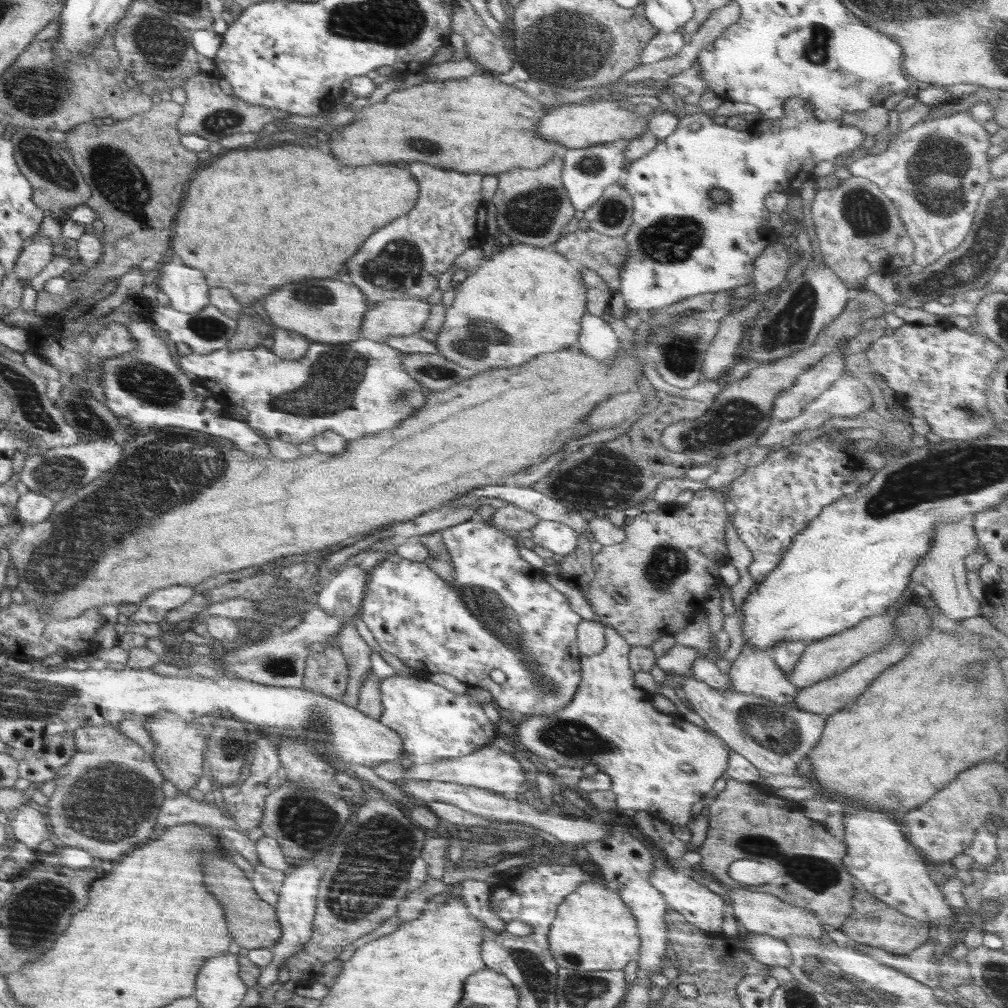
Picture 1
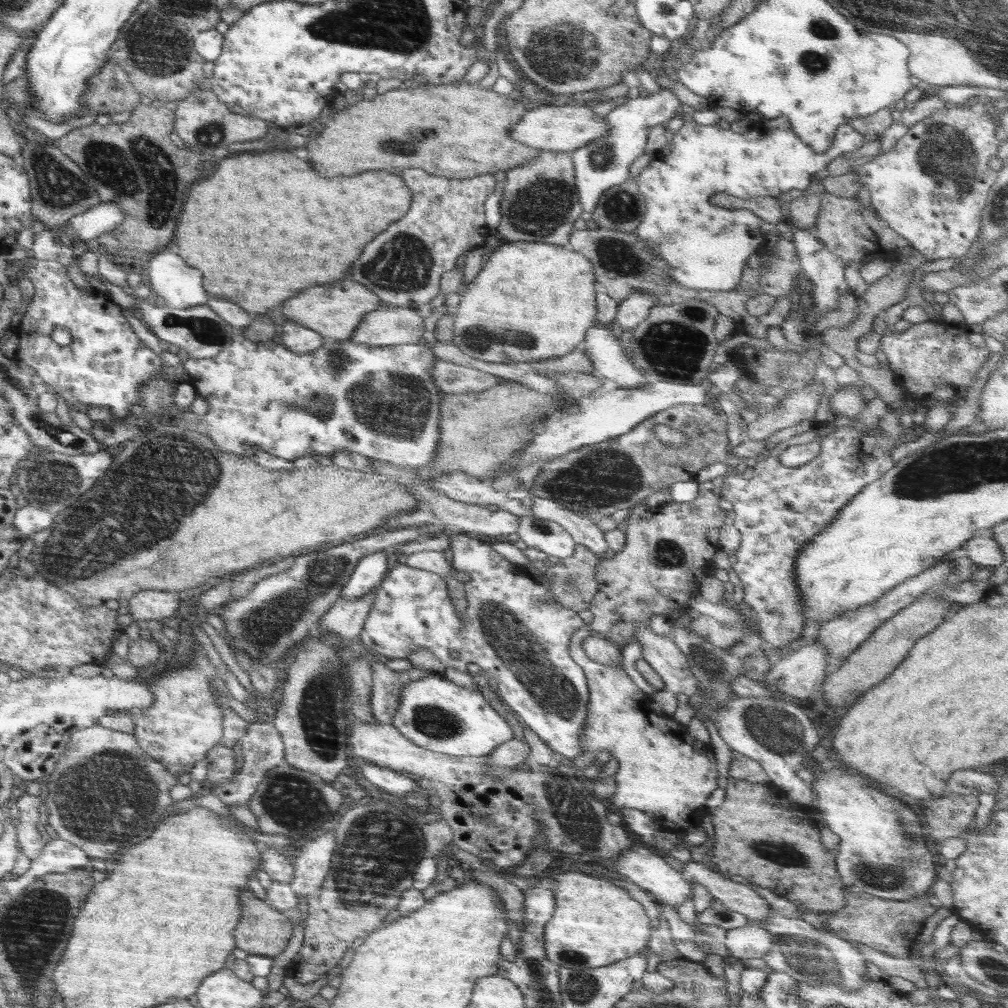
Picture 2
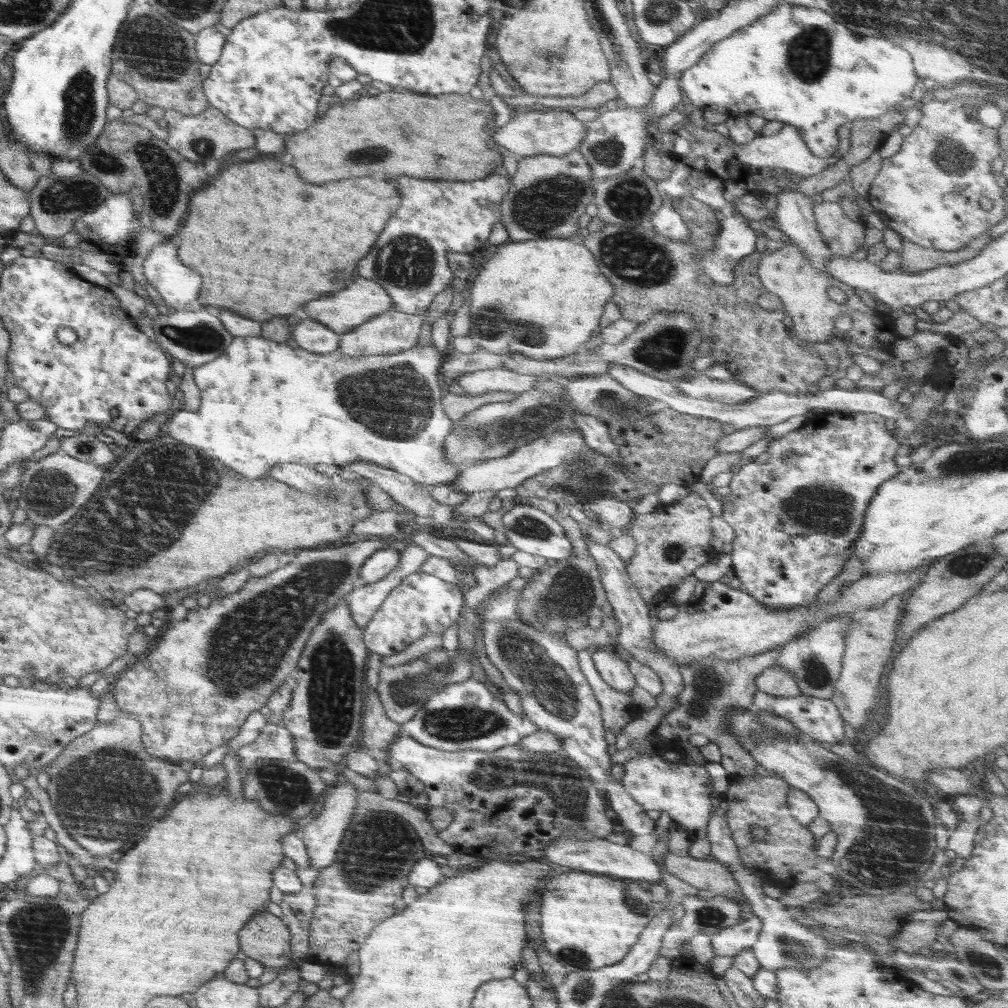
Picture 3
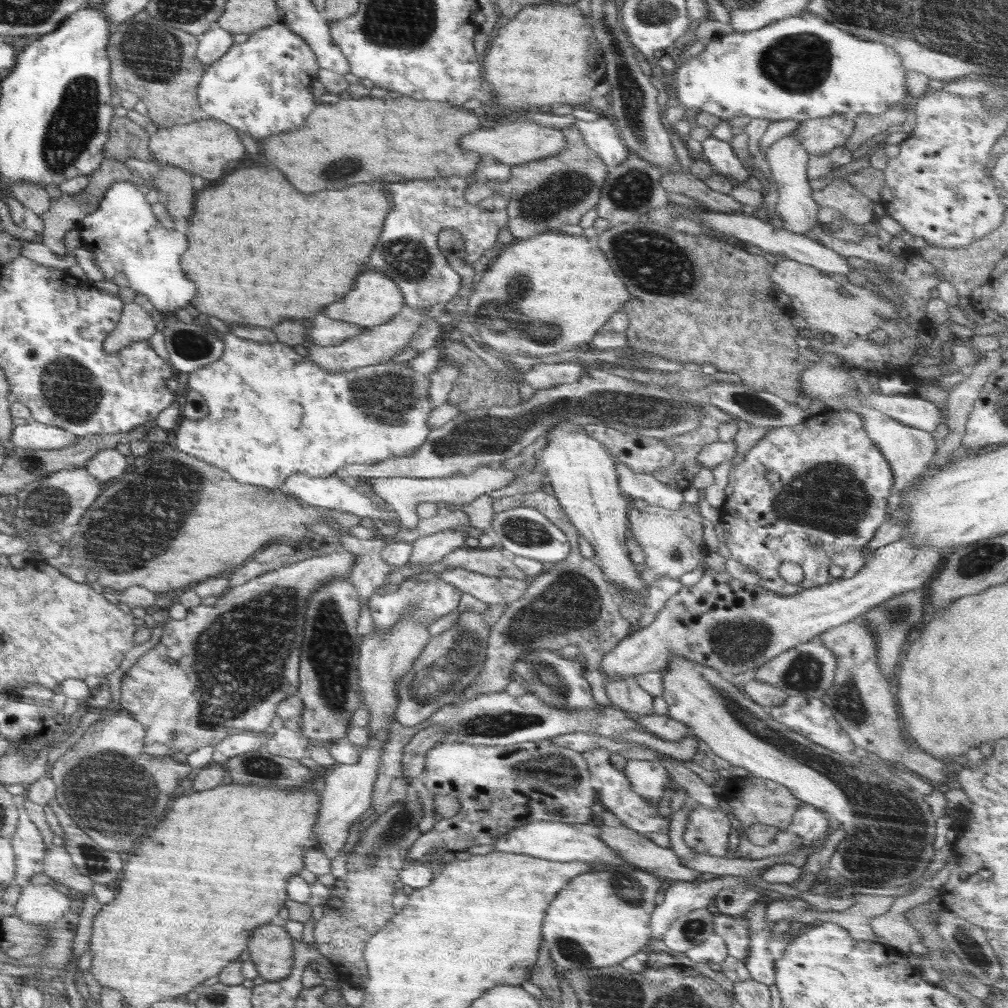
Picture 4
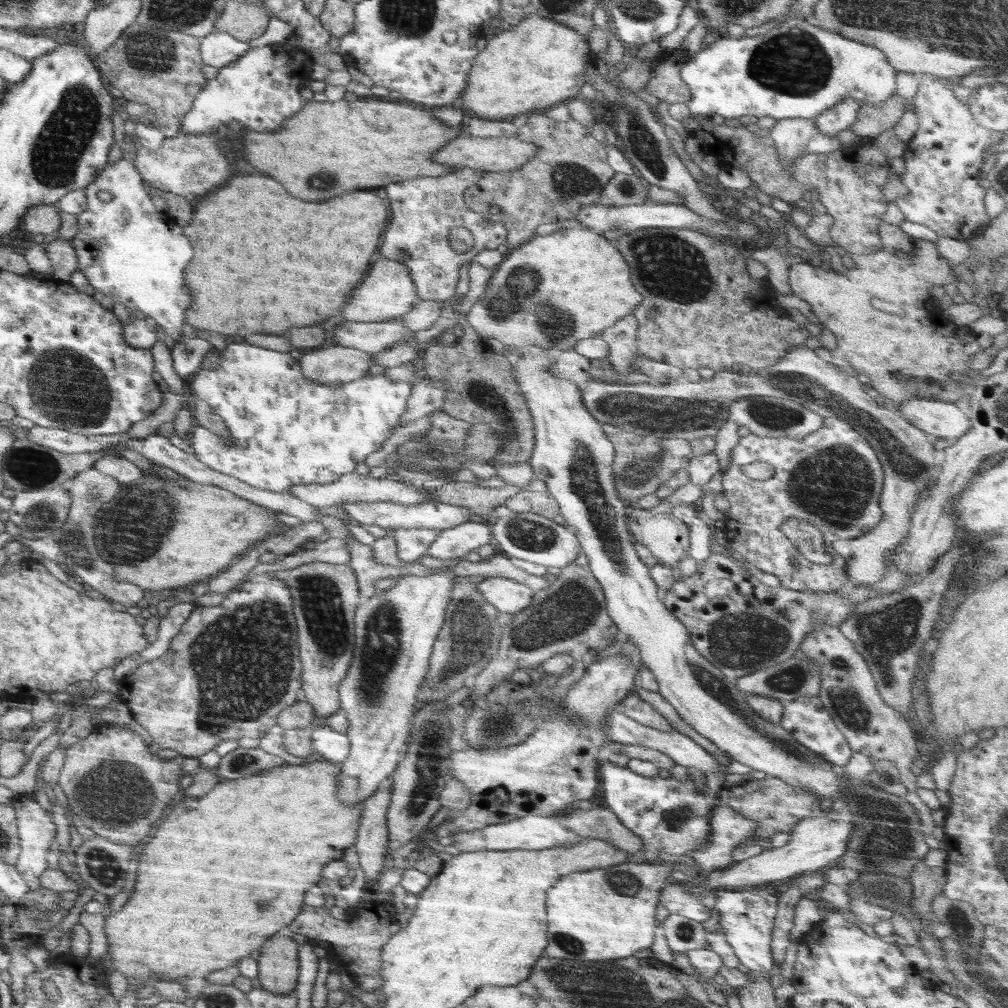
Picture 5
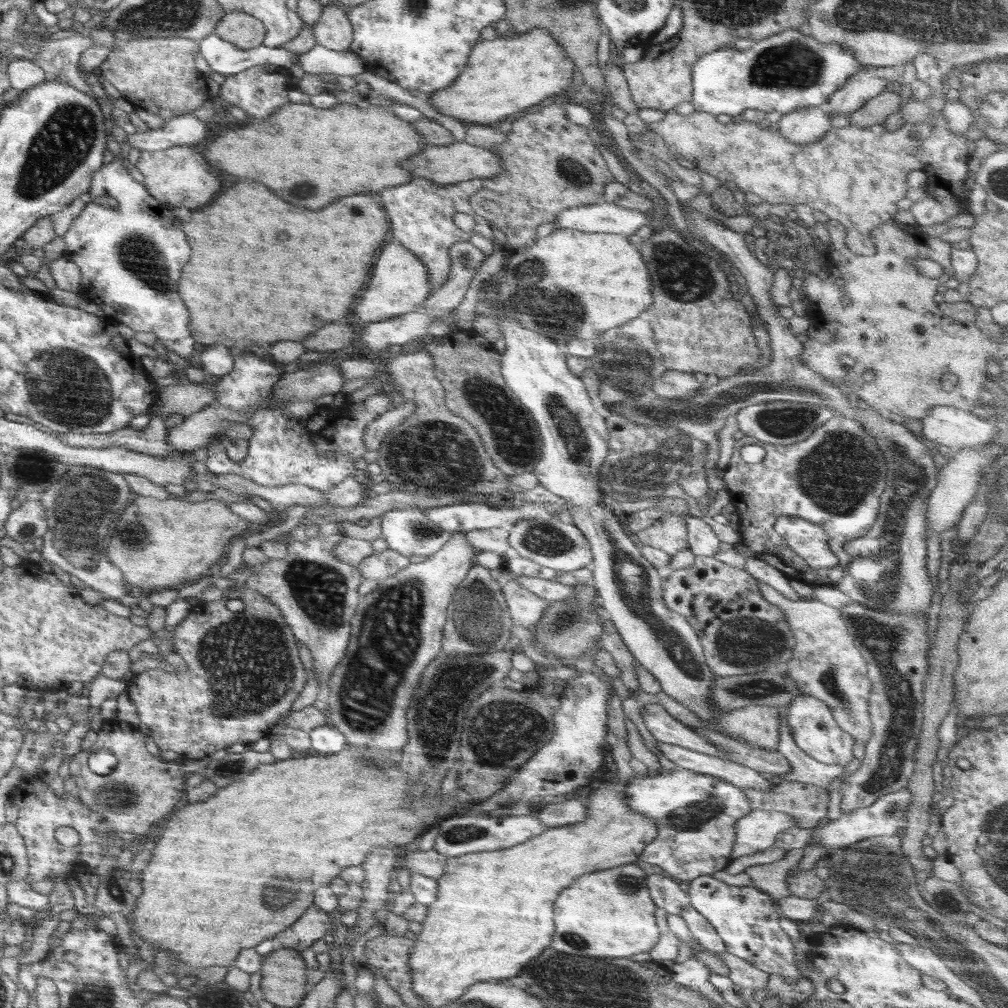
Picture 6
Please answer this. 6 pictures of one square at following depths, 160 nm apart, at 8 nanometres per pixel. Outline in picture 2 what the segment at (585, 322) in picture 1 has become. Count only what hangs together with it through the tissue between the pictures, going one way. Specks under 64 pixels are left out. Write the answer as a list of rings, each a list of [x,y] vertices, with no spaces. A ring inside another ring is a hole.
[[[595,324],[587,330],[580,345],[592,361],[596,374],[614,380],[619,387],[634,388],[646,385],[650,378],[642,375],[623,351],[621,340],[610,332],[610,327]]]

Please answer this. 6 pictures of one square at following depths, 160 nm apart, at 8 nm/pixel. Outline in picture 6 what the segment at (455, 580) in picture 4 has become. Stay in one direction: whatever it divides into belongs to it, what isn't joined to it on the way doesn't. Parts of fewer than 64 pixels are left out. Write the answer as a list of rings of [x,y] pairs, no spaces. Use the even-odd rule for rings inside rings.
[[[512,578],[502,580],[502,596],[511,622],[526,630],[535,630],[545,610],[550,607],[550,603],[544,598],[536,596]]]

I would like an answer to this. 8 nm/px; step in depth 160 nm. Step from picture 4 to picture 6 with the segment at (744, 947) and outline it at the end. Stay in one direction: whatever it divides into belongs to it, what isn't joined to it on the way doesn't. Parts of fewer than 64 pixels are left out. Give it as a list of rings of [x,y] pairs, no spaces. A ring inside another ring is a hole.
[[[650,874],[646,877],[646,885],[654,904],[667,914],[680,915],[684,907],[691,905],[687,892],[680,888],[679,881],[673,877]]]

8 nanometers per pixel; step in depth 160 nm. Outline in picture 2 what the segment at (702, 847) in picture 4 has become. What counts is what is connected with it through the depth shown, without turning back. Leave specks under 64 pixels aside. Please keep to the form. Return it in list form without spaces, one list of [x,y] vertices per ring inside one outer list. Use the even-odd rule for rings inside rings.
[[[581,610],[578,615],[585,625],[573,634],[569,644],[569,655],[583,668],[589,688],[589,703],[580,742],[583,744],[583,752],[596,754],[601,750],[607,750],[611,752],[612,758],[618,760],[619,769],[615,777],[617,789],[610,797],[612,804],[620,810],[638,809],[646,814],[653,814],[653,818],[656,818],[662,829],[677,833],[701,826],[702,818],[708,814],[705,802],[711,792],[718,788],[715,782],[718,780],[718,771],[712,749],[700,741],[694,741],[687,727],[674,721],[674,718],[658,716],[651,709],[650,696],[630,679],[624,669],[619,666],[604,666],[588,658],[582,643],[591,635],[587,626],[594,619],[594,615],[590,610]]]

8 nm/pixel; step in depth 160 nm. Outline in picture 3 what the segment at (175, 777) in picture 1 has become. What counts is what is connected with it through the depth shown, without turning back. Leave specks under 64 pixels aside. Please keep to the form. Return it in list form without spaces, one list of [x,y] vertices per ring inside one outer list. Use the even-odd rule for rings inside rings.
[[[370,538],[363,542],[356,543],[335,543],[335,547],[327,547],[318,550],[304,550],[298,555],[292,556],[291,562],[283,567],[278,567],[276,570],[270,572],[263,577],[250,577],[240,590],[234,594],[221,595],[213,597],[213,601],[208,608],[199,608],[198,610],[189,610],[184,620],[167,620],[167,625],[164,631],[160,633],[158,643],[151,652],[148,652],[145,658],[139,661],[132,661],[129,667],[113,680],[113,698],[118,705],[118,708],[124,713],[132,714],[132,716],[141,722],[144,727],[144,737],[142,742],[145,743],[146,750],[150,754],[157,755],[158,758],[167,758],[168,761],[193,760],[198,761],[205,754],[224,746],[233,737],[239,733],[239,728],[245,723],[245,720],[253,712],[257,712],[272,696],[272,690],[280,688],[287,678],[296,668],[299,656],[303,651],[304,645],[308,638],[310,638],[312,629],[320,622],[321,616],[332,610],[340,601],[344,601],[348,594],[357,586],[359,579],[360,567],[368,560],[374,552],[380,550],[388,545],[397,543],[394,538]]]

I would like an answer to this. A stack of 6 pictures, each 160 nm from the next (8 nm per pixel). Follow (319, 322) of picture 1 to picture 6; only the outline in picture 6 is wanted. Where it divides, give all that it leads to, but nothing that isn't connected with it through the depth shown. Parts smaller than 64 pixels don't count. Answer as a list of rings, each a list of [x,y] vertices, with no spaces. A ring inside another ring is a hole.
[[[392,240],[386,242],[388,246],[378,256],[378,262],[374,264],[374,272],[370,278],[370,288],[360,298],[354,314],[362,321],[376,323],[384,319],[391,319],[408,314],[416,310],[425,302],[431,294],[428,269],[407,247]]]

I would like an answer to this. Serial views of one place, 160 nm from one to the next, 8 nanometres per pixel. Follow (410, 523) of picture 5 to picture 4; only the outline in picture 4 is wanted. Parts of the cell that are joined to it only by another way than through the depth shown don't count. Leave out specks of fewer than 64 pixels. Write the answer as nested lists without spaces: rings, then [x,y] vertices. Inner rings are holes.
[[[294,473],[290,475],[290,477],[286,477],[286,481],[282,483],[279,490],[285,492],[286,495],[290,494],[298,498],[298,500],[302,500],[302,502],[308,503],[308,505],[328,508],[330,510],[341,510],[344,513],[354,514],[361,520],[363,518],[369,518],[373,521],[378,518],[382,523],[388,525],[392,523],[395,525],[400,524],[396,512],[393,512],[392,509],[376,506],[370,498],[366,498],[362,496],[360,492],[357,492],[357,490],[351,486],[350,481],[342,481],[340,478],[336,477],[335,474],[325,478],[313,478],[303,473]]]

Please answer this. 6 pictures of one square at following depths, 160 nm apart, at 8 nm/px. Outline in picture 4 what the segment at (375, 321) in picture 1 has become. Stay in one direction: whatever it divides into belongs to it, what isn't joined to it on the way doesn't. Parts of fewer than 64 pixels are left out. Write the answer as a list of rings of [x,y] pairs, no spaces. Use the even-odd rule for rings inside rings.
[[[404,304],[398,314],[388,322],[378,326],[363,327],[363,333],[334,346],[311,346],[307,358],[320,368],[330,371],[354,370],[363,366],[372,366],[380,362],[388,362],[396,354],[403,352],[404,347],[412,340],[415,332],[424,324],[426,311],[417,311]]]

